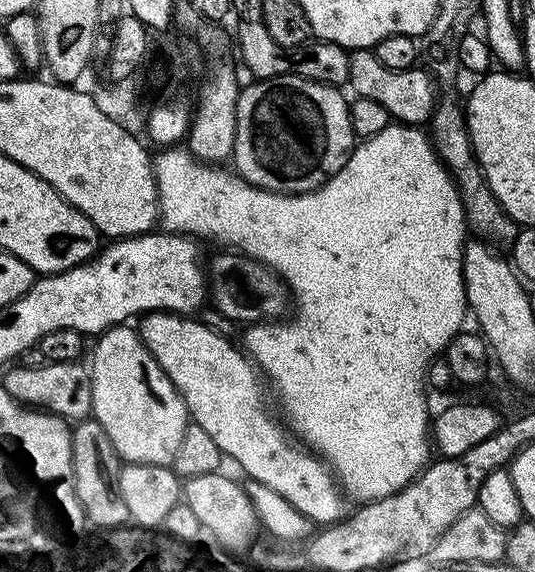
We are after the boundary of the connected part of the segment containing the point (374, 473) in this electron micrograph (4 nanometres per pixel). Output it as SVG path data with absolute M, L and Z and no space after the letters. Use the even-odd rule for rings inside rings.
M390 123L383 131L379 131L379 135L364 138L354 148L348 163L310 193L276 193L270 189L261 189L236 172L228 173L225 167L196 160L185 147L162 148L158 152L161 154L158 157L156 154L152 162L153 172L157 175L159 221L168 232L188 235L194 239L206 237L209 241L222 241L225 244L222 246L232 247L244 256L269 266L285 282L295 306L291 315L276 321L250 324L246 328L249 330L245 333L243 349L267 381L269 376L268 384L271 389L273 384L273 389L277 392L277 401L285 412L284 420L288 428L329 466L344 496L354 497L357 503L378 501L381 497L398 493L404 485L412 483L413 478L430 460L431 413L429 415L429 405L425 402L421 385L423 387L426 384L426 369L429 368L430 361L444 354L451 339L462 332L464 325L461 324L465 317L467 321L465 280L461 274L461 254L467 244L465 204L461 201L456 181L445 168L445 162L437 156L432 140L426 134L424 137L421 132L417 127Z

